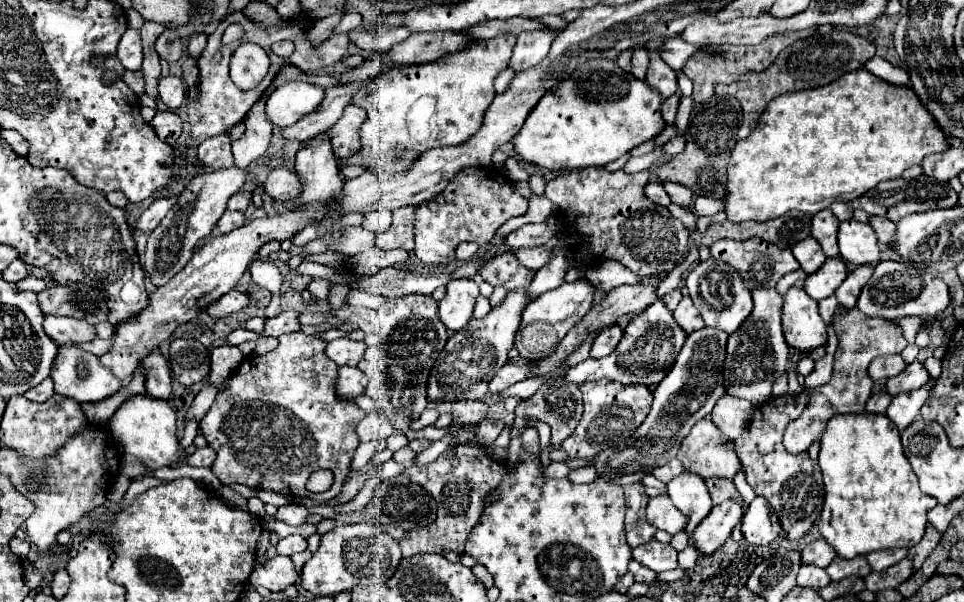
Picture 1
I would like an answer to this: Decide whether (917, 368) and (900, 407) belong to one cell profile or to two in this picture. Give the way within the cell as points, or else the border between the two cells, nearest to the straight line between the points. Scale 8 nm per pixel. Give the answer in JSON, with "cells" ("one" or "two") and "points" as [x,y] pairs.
{"cells":"two","points":[[893,398],[896,395],[901,395],[902,393],[911,393],[912,391],[925,387],[928,384],[929,379],[931,378]]}

